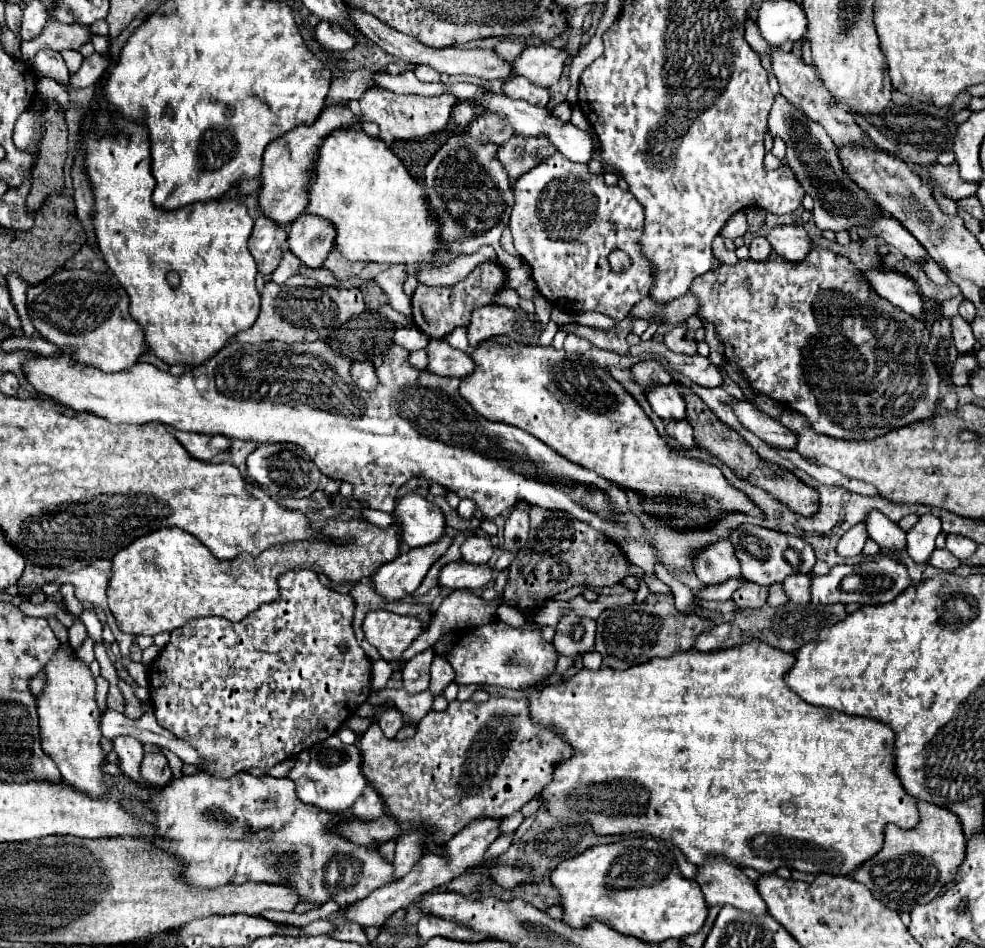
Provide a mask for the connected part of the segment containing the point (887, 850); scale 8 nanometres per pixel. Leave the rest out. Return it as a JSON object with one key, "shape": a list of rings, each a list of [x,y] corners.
{"shape":[[[916,801],[916,805],[920,811],[920,823],[914,829],[900,829],[892,823],[886,825],[882,849],[852,873],[852,877],[866,885],[886,907],[900,913],[910,913],[916,905],[932,901],[940,889],[954,879],[958,863],[964,861],[966,849],[958,815],[932,803]]]}

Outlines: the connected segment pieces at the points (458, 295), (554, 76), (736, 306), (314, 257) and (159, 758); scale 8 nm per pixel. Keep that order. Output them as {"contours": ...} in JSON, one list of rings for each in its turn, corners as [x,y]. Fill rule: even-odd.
{"contours":[[[[484,261],[480,263],[464,281],[458,281],[450,287],[428,287],[418,285],[418,289],[412,295],[412,319],[418,329],[422,329],[432,339],[444,339],[452,329],[466,327],[470,321],[470,313],[476,307],[494,303],[494,297],[498,291],[506,285],[508,275],[504,267],[496,261]]],[[[528,45],[520,57],[512,61],[514,75],[526,77],[530,83],[540,87],[550,87],[558,83],[566,63],[566,51],[554,49],[550,45]]],[[[814,247],[804,263],[792,263],[778,253],[770,253],[766,261],[746,259],[736,265],[718,265],[714,271],[694,279],[690,293],[700,301],[698,317],[702,325],[714,325],[724,345],[726,363],[734,363],[744,373],[752,391],[778,401],[784,409],[802,413],[822,435],[874,439],[936,413],[940,375],[926,351],[930,331],[922,321],[874,295],[858,279],[858,267],[830,249]],[[744,277],[750,279],[750,287],[740,285]]],[[[302,213],[288,233],[288,249],[306,265],[322,267],[334,247],[334,227],[322,217]]],[[[146,753],[142,761],[142,779],[154,787],[164,787],[172,781],[168,759],[162,753]]]]}

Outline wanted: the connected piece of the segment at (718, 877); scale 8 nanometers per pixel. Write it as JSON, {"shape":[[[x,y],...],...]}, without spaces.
{"shape":[[[710,859],[698,867],[696,883],[702,887],[708,905],[730,905],[758,917],[766,917],[768,907],[756,885],[742,873],[740,867],[724,859]]]}

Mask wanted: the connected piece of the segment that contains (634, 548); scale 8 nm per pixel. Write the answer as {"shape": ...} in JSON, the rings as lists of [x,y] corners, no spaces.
{"shape":[[[626,539],[626,543],[620,543],[622,545],[622,551],[626,553],[626,557],[634,563],[634,565],[638,565],[638,567],[642,567],[650,577],[654,577],[654,565],[656,565],[656,559],[654,559],[654,551],[646,545],[646,543],[640,543],[640,541],[636,541],[636,539]]]}

